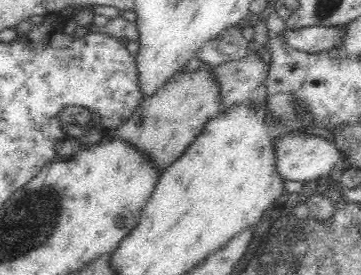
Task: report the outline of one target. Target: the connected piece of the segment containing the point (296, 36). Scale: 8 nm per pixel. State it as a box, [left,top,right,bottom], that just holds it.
[279,26,343,53]

